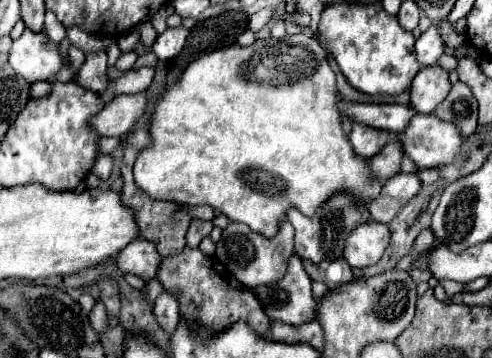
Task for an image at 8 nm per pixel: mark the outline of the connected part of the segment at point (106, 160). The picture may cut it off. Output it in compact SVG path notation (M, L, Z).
M98 155L90 173L94 173L100 181L106 181L110 177L110 171L112 171L112 157L110 155Z

